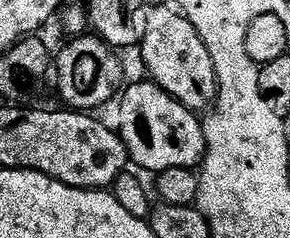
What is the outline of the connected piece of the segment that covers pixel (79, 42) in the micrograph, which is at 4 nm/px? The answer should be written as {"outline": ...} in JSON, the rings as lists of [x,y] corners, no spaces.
{"outline":[[[94,35],[76,37],[68,42],[53,61],[53,81],[59,84],[59,97],[63,100],[60,102],[72,111],[99,111],[95,109],[109,104],[114,97],[116,100],[124,84],[123,69],[115,58],[118,57],[116,50]]]}

